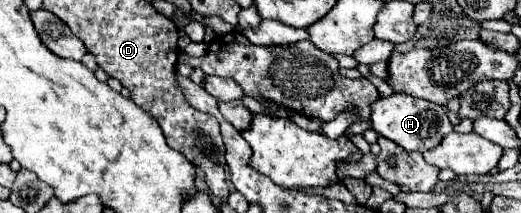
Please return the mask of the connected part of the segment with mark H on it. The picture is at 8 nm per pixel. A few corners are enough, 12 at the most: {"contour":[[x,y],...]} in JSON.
{"contour":[[394,92],[370,122],[404,150],[436,148],[454,130],[444,106]]}

